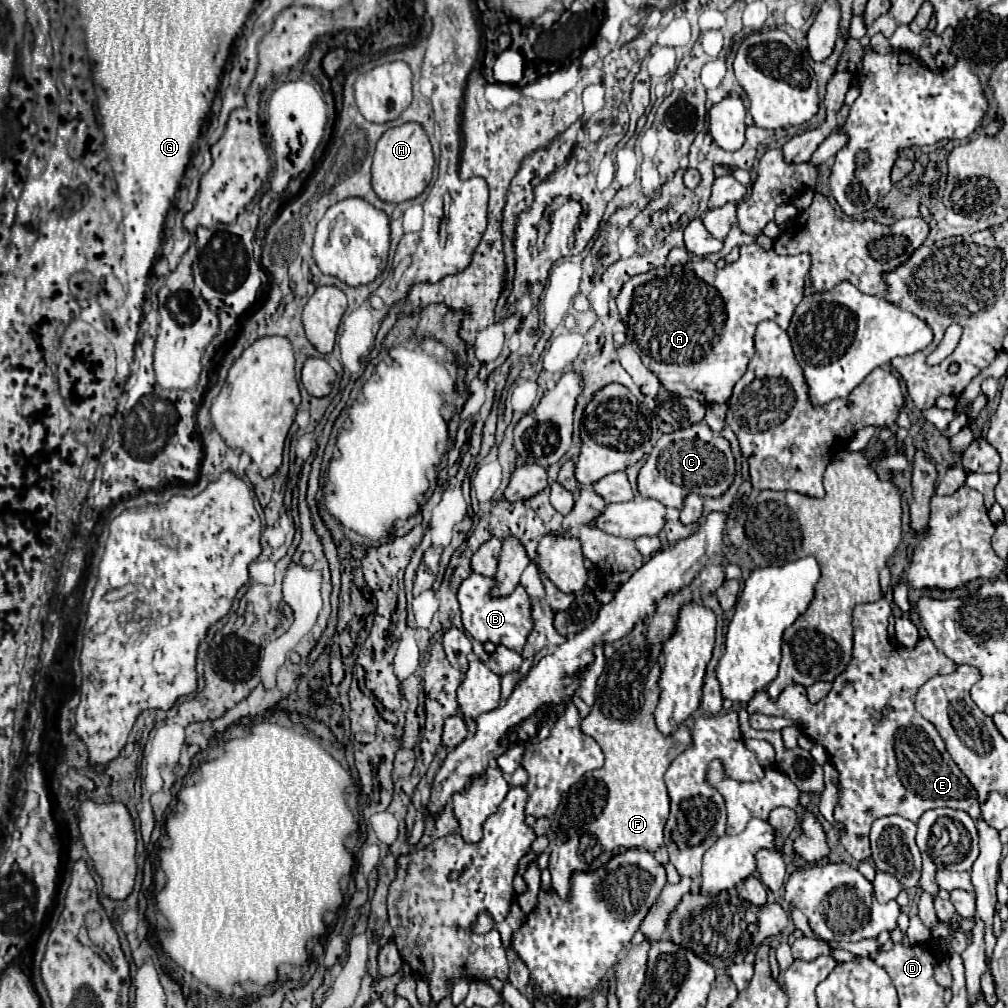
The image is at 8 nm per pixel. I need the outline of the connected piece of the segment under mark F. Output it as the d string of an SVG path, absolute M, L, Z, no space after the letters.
M621 644L613 652L613 656L605 664L605 672L597 680L595 704L587 718L581 720L581 730L597 740L605 754L605 764L599 770L587 772L579 784L569 790L569 804L559 814L555 812L551 820L551 856L549 856L549 872L555 890L561 896L569 894L569 880L573 870L595 870L603 866L611 856L621 854L629 848L643 848L647 852L655 852L663 844L663 828L669 816L669 796L663 784L663 774L667 772L671 760L685 752L691 744L691 736L687 736L687 728L679 726L671 736L663 736L655 726L655 706L659 700L659 674L661 666L651 656L645 646Z

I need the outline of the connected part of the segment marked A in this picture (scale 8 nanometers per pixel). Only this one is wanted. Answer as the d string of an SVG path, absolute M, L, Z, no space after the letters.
M759 244L741 246L739 260L719 270L711 260L697 260L685 266L659 266L627 280L617 294L617 308L625 326L633 330L641 352L653 358L653 370L661 384L679 396L691 396L703 406L725 404L735 382L745 374L753 358L753 332L761 320L775 320L783 330L789 326L795 306L803 300L805 276L809 274L809 254L777 256Z

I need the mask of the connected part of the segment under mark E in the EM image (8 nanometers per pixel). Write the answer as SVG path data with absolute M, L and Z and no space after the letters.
M879 598L877 602L859 604L853 610L853 626L855 626L855 644L853 644L853 658L845 672L833 680L831 692L811 704L807 698L807 690L801 684L791 684L781 692L777 700L769 700L767 690L757 692L753 700L747 704L749 714L771 714L771 716L783 716L799 724L801 732L821 744L829 752L829 762L839 772L839 784L841 784L841 798L835 808L835 818L845 824L845 834L841 836L841 844L855 860L867 860L871 856L869 850L869 828L873 820L889 814L899 814L911 822L917 822L919 816L925 810L931 808L955 808L967 812L973 820L981 816L977 792L971 788L967 776L957 768L949 752L945 750L945 742L941 740L935 726L925 720L915 710L915 694L921 688L925 680L937 674L947 675L956 670L957 665L943 652L935 648L935 644L929 638L919 638L915 648L905 648L899 644L893 644L889 640L887 630L887 618L891 615L891 604L885 598Z

